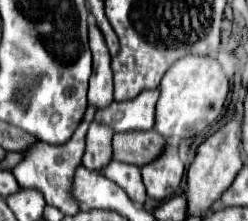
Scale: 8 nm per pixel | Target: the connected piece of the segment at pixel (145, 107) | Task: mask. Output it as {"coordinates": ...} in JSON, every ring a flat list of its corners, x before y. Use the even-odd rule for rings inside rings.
{"coordinates":[[158,89,144,91,138,99,130,99,126,103,114,101,110,107,96,111,94,121,108,125,114,133,126,131,148,131,154,123,154,107,158,99]]}

